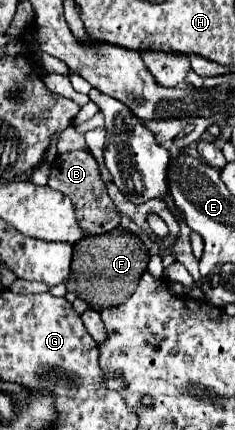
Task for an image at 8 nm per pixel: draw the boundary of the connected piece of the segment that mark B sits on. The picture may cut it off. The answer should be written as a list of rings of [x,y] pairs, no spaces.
[[[69,151],[69,153],[59,155],[55,159],[55,163],[51,165],[49,187],[53,187],[53,189],[65,193],[67,197],[71,197],[71,201],[75,205],[79,225],[83,227],[83,231],[87,231],[87,235],[103,235],[103,233],[113,231],[119,225],[121,215],[119,215],[115,203],[111,201],[111,197],[107,195],[107,187],[99,177],[97,161],[93,159],[91,153],[87,153],[87,151]]]

